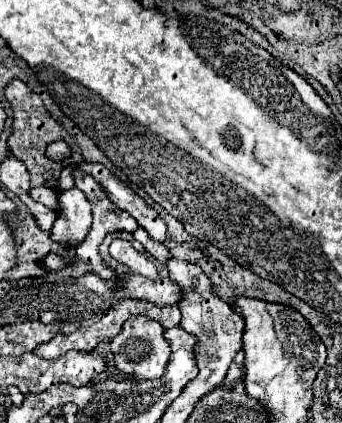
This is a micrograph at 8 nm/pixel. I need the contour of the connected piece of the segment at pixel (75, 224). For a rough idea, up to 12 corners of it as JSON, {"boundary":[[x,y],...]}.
{"boundary":[[80,189],[60,195],[50,239],[76,247],[92,227],[90,203]]}

